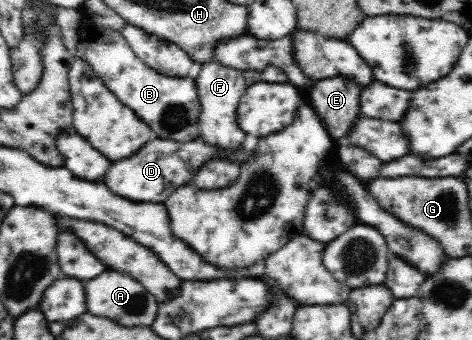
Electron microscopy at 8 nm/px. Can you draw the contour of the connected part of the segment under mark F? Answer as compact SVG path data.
M215 60L203 62L193 75L200 98L201 114L199 119L200 137L207 144L221 148L240 148L245 144L245 133L237 125L238 104L247 84L243 72L236 68L228 67Z

